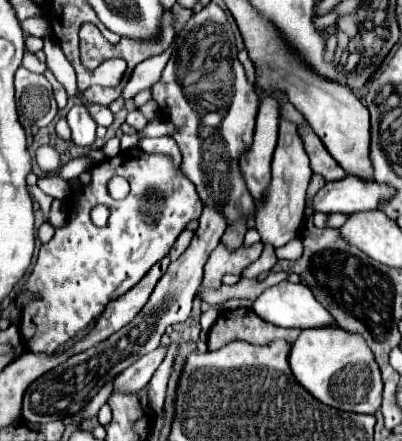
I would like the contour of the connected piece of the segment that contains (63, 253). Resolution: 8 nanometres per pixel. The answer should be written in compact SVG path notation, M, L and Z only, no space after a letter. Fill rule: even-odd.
M136 146L130 150L122 150L118 156L96 164L94 168L90 168L90 172L92 182L74 192L74 196L78 198L78 214L70 218L64 224L64 228L58 228L48 244L42 244L36 266L24 286L24 290L40 294L38 300L24 308L20 318L22 342L30 352L54 354L56 348L74 338L76 332L84 330L90 322L98 320L98 316L104 312L110 300L130 290L156 262L168 256L172 244L186 228L186 222L198 220L202 214L202 202L196 194L194 184L180 172L178 166L174 166L174 162L170 162L170 158L166 158L166 154L146 154L142 148ZM112 176L122 176L130 182L132 190L124 200L114 200L108 194L106 184ZM100 204L110 210L110 218L104 228L94 226L90 220L90 210Z

